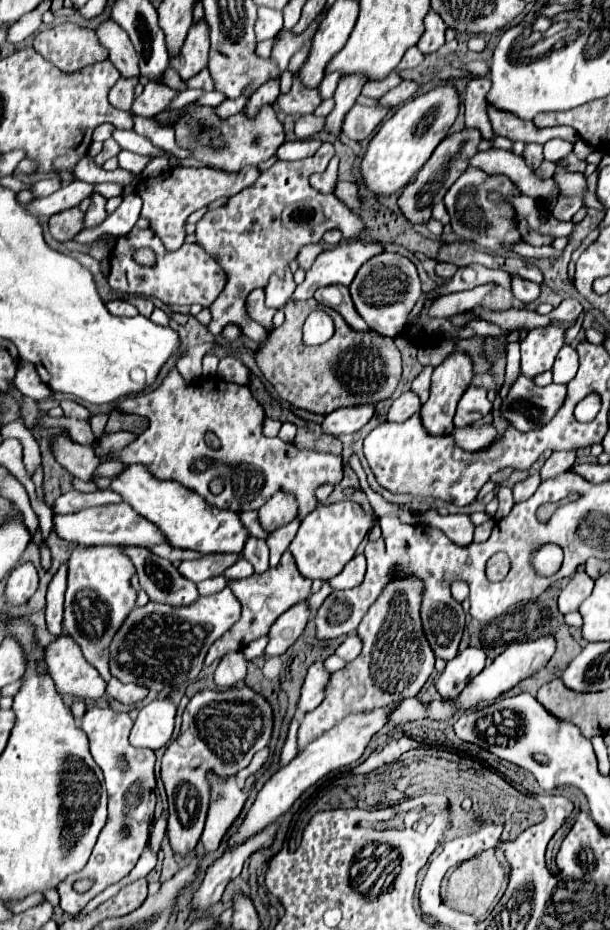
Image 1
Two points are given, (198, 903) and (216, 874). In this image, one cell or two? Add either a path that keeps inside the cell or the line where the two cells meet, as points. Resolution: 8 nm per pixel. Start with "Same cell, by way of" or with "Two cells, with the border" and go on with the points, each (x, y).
Same cell, by way of (208, 889)

